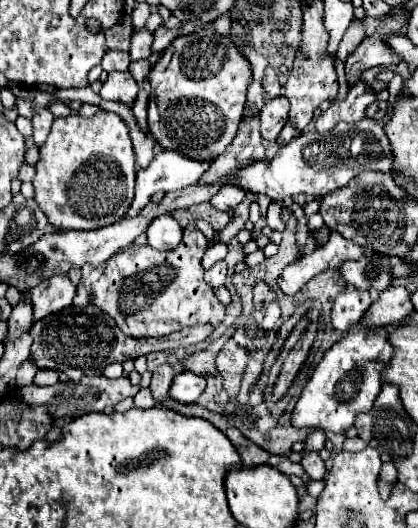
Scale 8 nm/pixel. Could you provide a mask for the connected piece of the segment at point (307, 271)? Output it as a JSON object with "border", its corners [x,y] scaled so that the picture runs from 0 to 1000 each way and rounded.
{"border":[[[789,438],[789,456],[775,468],[751,472],[746,479],[732,479],[718,494],[689,502],[670,517],[665,544],[684,559],[703,559],[751,521],[761,521],[780,509],[804,509],[804,502],[818,502],[823,494],[852,491],[852,487],[866,487],[866,472],[852,460],[828,456],[823,449],[813,449],[813,441]]]}

